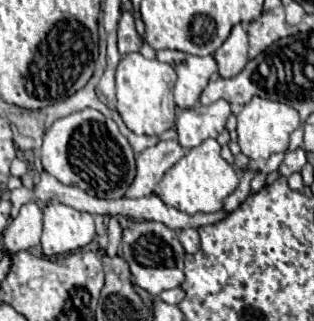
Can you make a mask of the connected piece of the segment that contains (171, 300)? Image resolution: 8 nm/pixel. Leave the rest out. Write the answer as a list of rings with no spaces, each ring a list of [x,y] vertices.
[[[173,288],[173,290],[165,290],[159,298],[167,304],[179,304],[185,298],[185,292],[183,292],[183,288]]]

